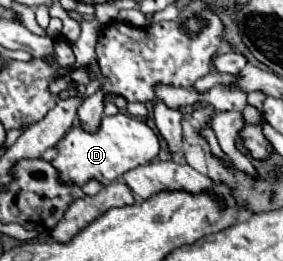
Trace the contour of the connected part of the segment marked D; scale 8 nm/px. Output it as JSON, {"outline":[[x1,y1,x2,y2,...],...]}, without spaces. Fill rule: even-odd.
{"outline":[[124,112,116,116,104,116,98,132,88,134,80,126,74,126,58,144,58,156,52,160,52,166,60,172,60,180,68,184,82,186,90,178,96,178,98,182,116,180,124,172,148,164,154,160,160,152,160,140,158,134,144,122,136,120]]}

